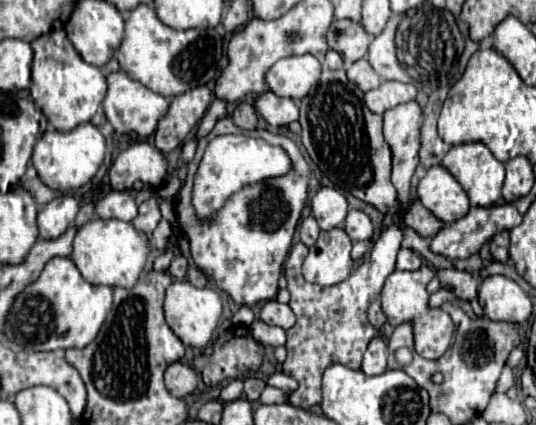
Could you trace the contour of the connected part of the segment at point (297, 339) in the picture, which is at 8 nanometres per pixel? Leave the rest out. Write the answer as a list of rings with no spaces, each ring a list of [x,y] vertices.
[[[399,227],[385,229],[375,241],[369,259],[363,261],[349,279],[331,287],[307,283],[301,273],[307,247],[303,243],[295,243],[291,247],[285,263],[285,279],[297,323],[291,327],[291,331],[287,331],[287,359],[283,363],[283,373],[293,375],[299,381],[299,389],[289,395],[291,405],[311,409],[313,405],[321,403],[321,375],[329,365],[341,363],[351,369],[361,367],[361,357],[369,341],[377,335],[375,327],[367,321],[367,309],[373,297],[379,297],[385,277],[395,269],[401,237],[403,233]]]

